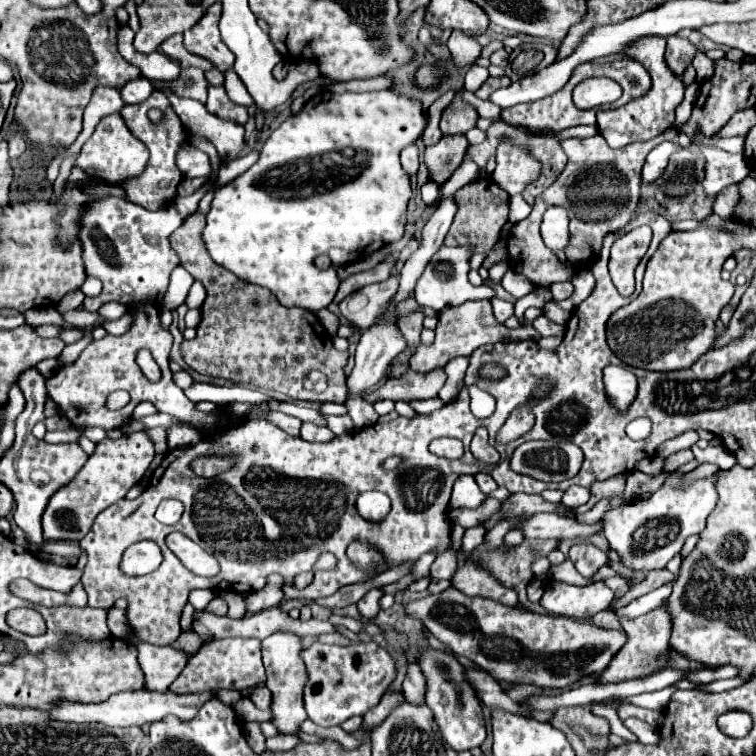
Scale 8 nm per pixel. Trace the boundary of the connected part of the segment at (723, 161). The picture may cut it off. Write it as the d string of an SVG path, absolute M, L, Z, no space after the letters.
M701 145L699 151L703 153L706 161L706 175L701 185L709 197L715 197L727 185L743 181L751 171L749 165L745 165L742 154L727 153L711 145Z

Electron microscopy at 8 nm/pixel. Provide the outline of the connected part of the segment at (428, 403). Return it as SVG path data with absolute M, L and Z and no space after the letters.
M437 397L437 399L417 399L417 401L411 401L409 405L421 415L421 413L433 413L433 411L441 409L445 403Z

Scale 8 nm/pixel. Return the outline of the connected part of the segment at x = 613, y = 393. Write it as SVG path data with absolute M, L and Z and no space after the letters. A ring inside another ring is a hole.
M609 365L603 371L603 383L605 383L605 391L611 407L617 409L619 413L621 411L625 413L637 397L637 377L625 367Z

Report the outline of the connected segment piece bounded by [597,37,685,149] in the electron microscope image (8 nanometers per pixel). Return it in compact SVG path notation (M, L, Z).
M657 37L639 39L637 43L633 43L633 47L627 49L627 55L641 61L645 65L645 69L649 71L649 75L653 75L653 79L651 79L653 83L645 95L629 101L627 105L609 108L609 111L597 111L597 127L599 127L599 133L603 135L603 139L607 141L609 147L621 149L629 143L647 141L647 139L653 139L655 135L673 127L675 107L683 99L683 87L685 85L679 77L675 77L669 71L667 63L663 59L663 53L665 53L665 39L657 39Z

